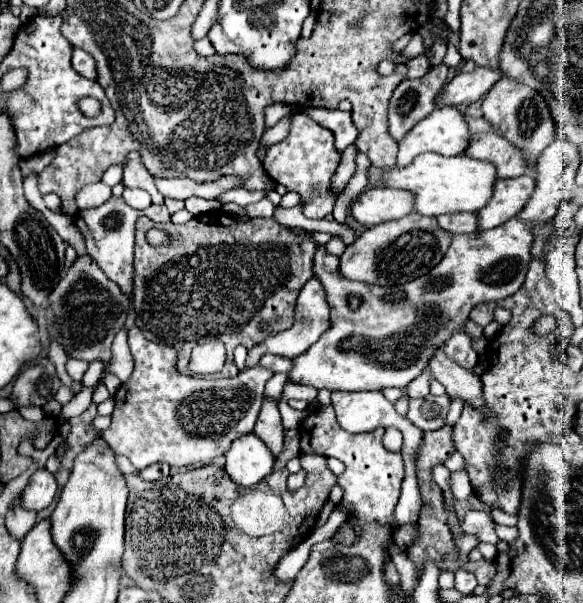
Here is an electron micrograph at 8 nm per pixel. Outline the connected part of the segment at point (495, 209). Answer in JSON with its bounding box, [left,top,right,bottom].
[476,174,536,230]

